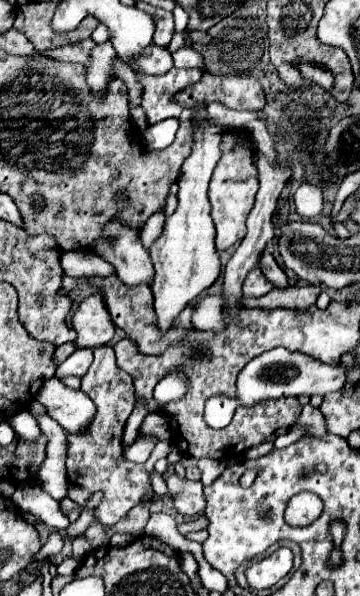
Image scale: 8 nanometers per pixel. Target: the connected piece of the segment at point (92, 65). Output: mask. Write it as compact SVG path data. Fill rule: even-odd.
M103 42L91 52L91 62L85 66L87 68L87 84L95 94L103 94L107 88L107 82L113 78L111 62L115 58L115 50L111 42Z

